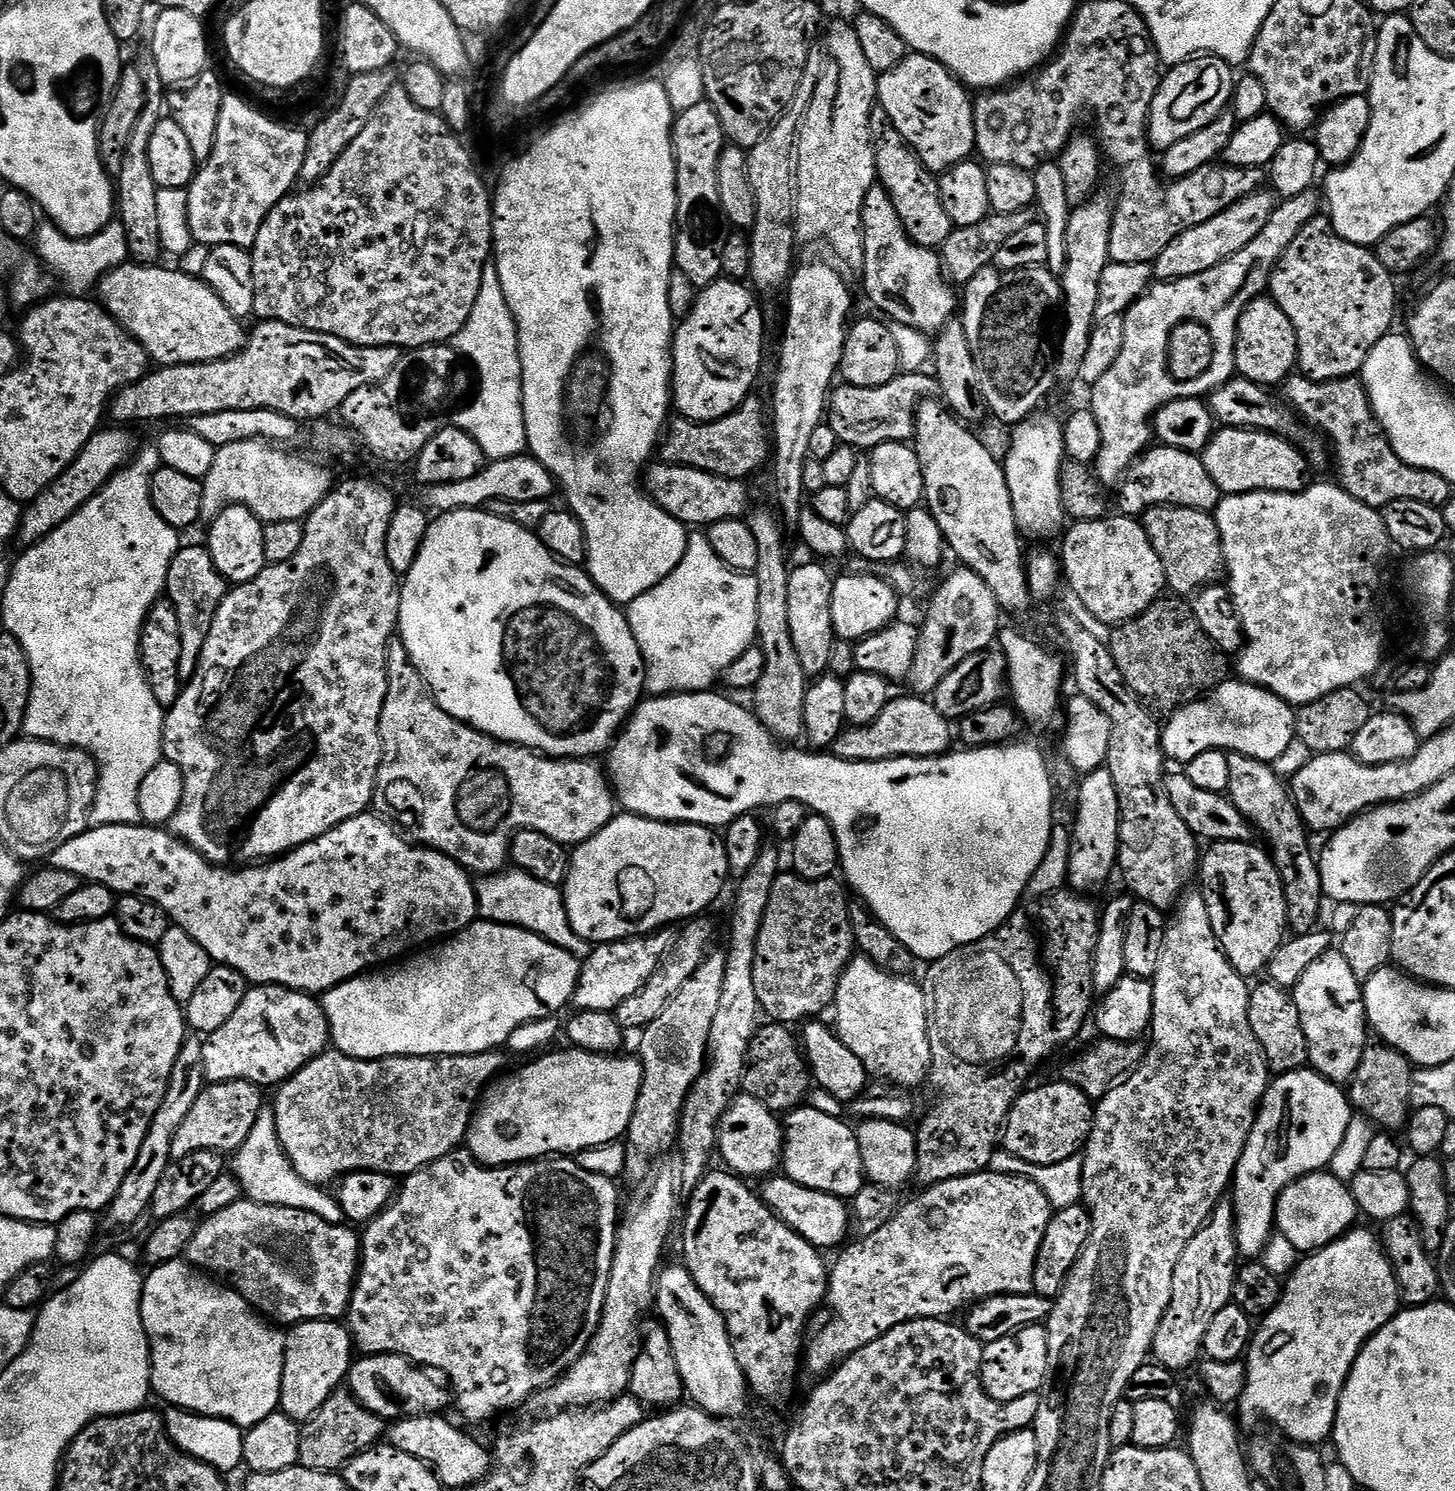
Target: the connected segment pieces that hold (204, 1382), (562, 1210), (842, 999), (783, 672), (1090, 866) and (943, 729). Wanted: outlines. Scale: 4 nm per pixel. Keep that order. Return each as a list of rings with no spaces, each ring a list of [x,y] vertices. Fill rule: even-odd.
[[[181,1258],[165,1264],[157,1264],[151,1271],[152,1273],[144,1276],[140,1313],[148,1335],[148,1349],[152,1351],[152,1392],[160,1395],[165,1400],[165,1405],[182,1408],[185,1412],[195,1412],[197,1416],[213,1416],[219,1420],[229,1420],[232,1424],[238,1425],[241,1430],[254,1427],[258,1422],[262,1422],[262,1418],[277,1411],[280,1407],[280,1391],[282,1390],[285,1333],[279,1327],[269,1323],[251,1304],[247,1304],[233,1288],[228,1287],[219,1279],[201,1272],[199,1268],[192,1267],[187,1259]]]
[[[457,1150],[419,1168],[399,1185],[392,1203],[363,1225],[360,1263],[346,1313],[346,1327],[352,1334],[353,1345],[370,1356],[381,1356],[384,1352],[404,1356],[413,1364],[439,1374],[450,1385],[454,1408],[456,1404],[457,1410],[468,1420],[488,1420],[522,1403],[527,1396],[528,1399],[535,1397],[537,1392],[555,1383],[567,1371],[569,1362],[584,1352],[600,1324],[600,1315],[604,1313],[618,1227],[616,1188],[612,1184],[615,1183],[607,1176],[582,1170],[572,1158],[541,1158],[523,1164],[481,1166],[473,1160],[471,1152]]]
[[[862,955],[851,958],[840,975],[833,1000],[836,1012],[834,1031],[846,1050],[850,1050],[862,1062],[869,1077],[889,1080],[900,1088],[916,1088],[927,1081],[932,1066],[930,1038],[926,1030],[926,1002],[924,990],[919,983],[914,984],[909,977],[895,976],[880,968],[872,960]]]
[[[764,508],[749,511],[746,522],[754,542],[758,546],[758,562],[755,578],[758,582],[758,622],[756,635],[762,654],[766,654],[766,670],[758,678],[758,686],[752,689],[754,711],[765,731],[776,742],[796,742],[804,736],[803,711],[810,677],[802,670],[798,662],[798,650],[794,650],[794,638],[790,638],[790,563],[788,552],[784,549],[784,536],[780,533],[781,525],[768,517]]]
[[[1107,767],[1087,773],[1084,780],[1075,789],[1076,792],[1076,825],[1072,824],[1071,848],[1067,887],[1081,894],[1092,894],[1099,884],[1108,880],[1108,875],[1117,871],[1116,855],[1118,854],[1118,830],[1120,829],[1120,807],[1118,790],[1114,790],[1114,778],[1110,778]]]
[[[915,694],[907,695],[897,700],[896,697],[889,699],[886,710],[882,710],[874,722],[845,727],[830,747],[831,755],[846,762],[878,762],[896,760],[900,756],[945,755],[954,744],[954,728],[947,715],[931,699]]]

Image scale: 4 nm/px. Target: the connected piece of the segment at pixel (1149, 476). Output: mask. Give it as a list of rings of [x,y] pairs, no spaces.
[[[1163,446],[1149,447],[1144,455],[1138,457],[1124,473],[1119,485],[1116,500],[1114,496],[1114,508],[1121,516],[1133,518],[1143,517],[1150,508],[1199,508],[1201,510],[1215,509],[1222,499],[1220,487],[1210,478],[1210,474],[1204,466],[1204,461],[1199,455],[1183,452],[1177,448],[1165,448]]]

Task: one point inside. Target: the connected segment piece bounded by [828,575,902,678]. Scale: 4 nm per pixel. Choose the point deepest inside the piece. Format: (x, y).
(860, 606)

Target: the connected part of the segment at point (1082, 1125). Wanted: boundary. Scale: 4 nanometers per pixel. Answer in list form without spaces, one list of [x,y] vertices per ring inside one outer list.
[[[1063,1082],[1031,1088],[1021,1092],[1008,1111],[1002,1129],[1003,1151],[1042,1167],[1075,1157],[1083,1149],[1092,1129],[1093,1101],[1082,1094],[1082,1090]]]

